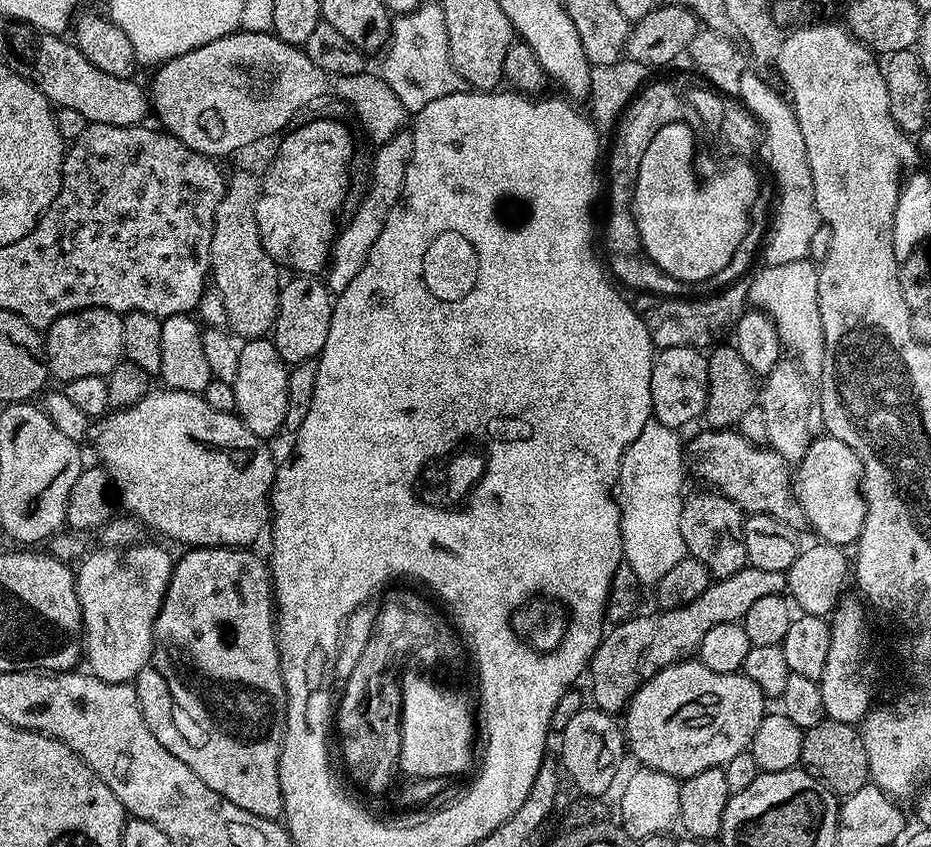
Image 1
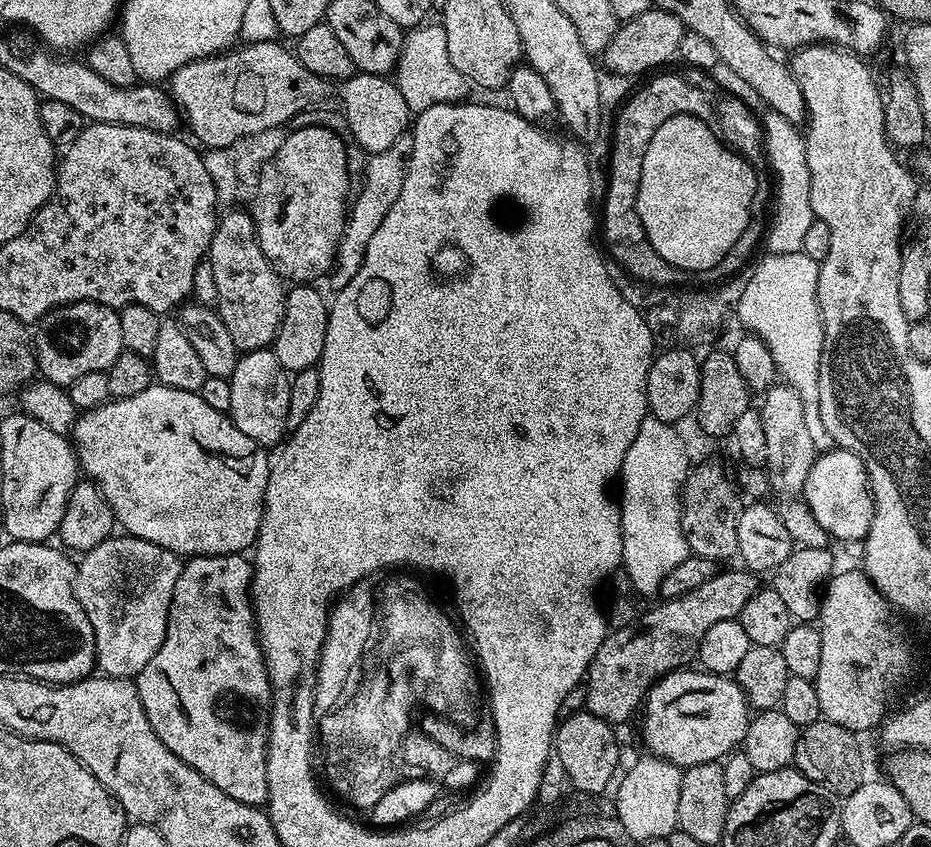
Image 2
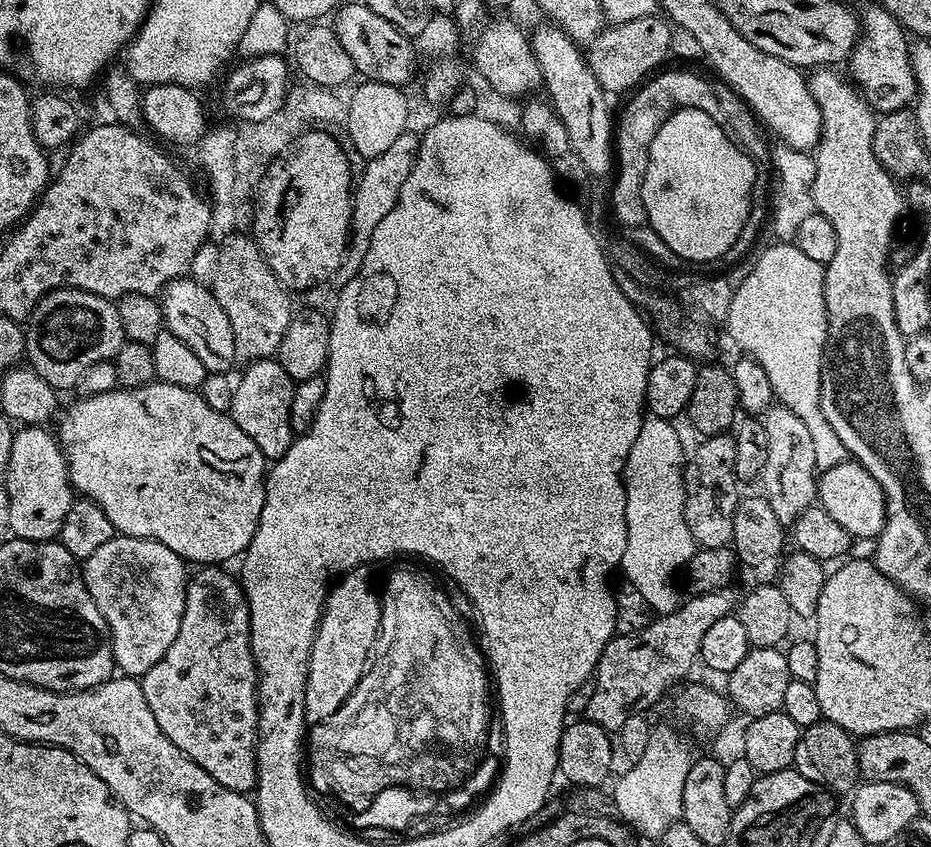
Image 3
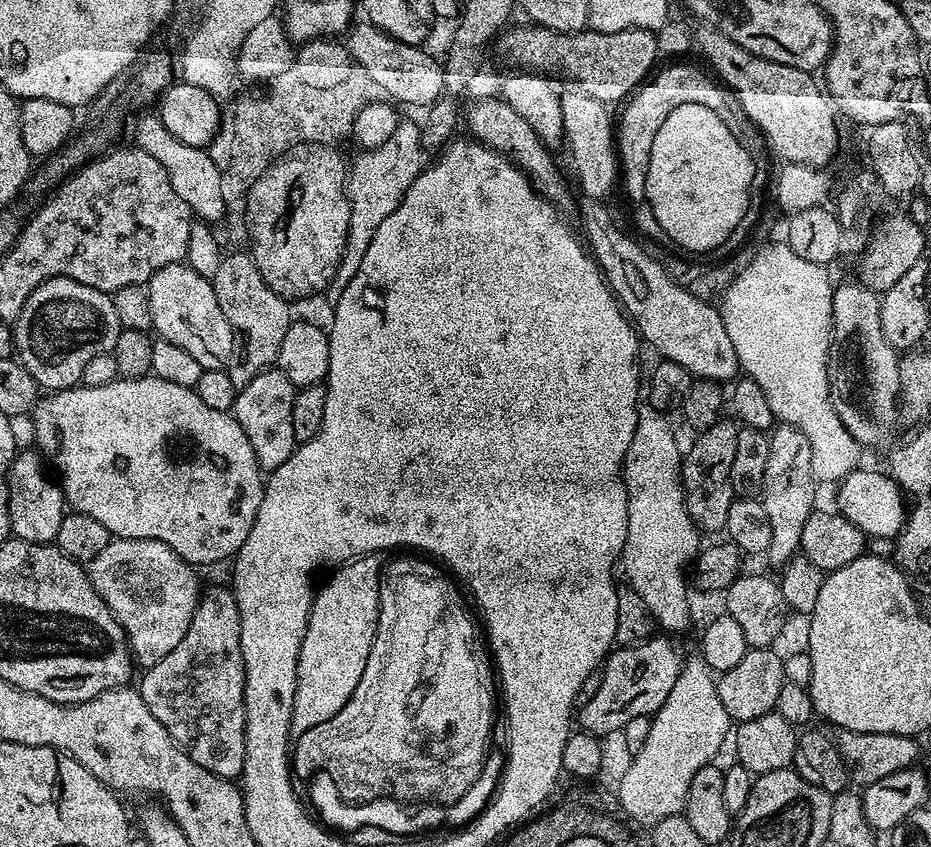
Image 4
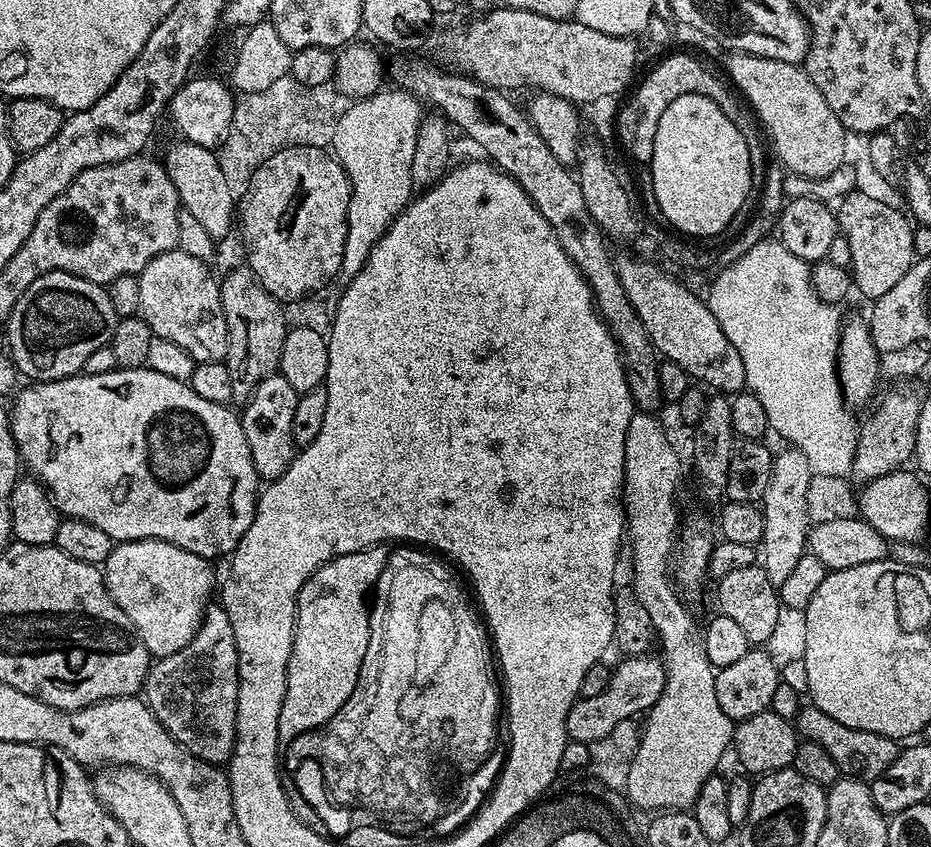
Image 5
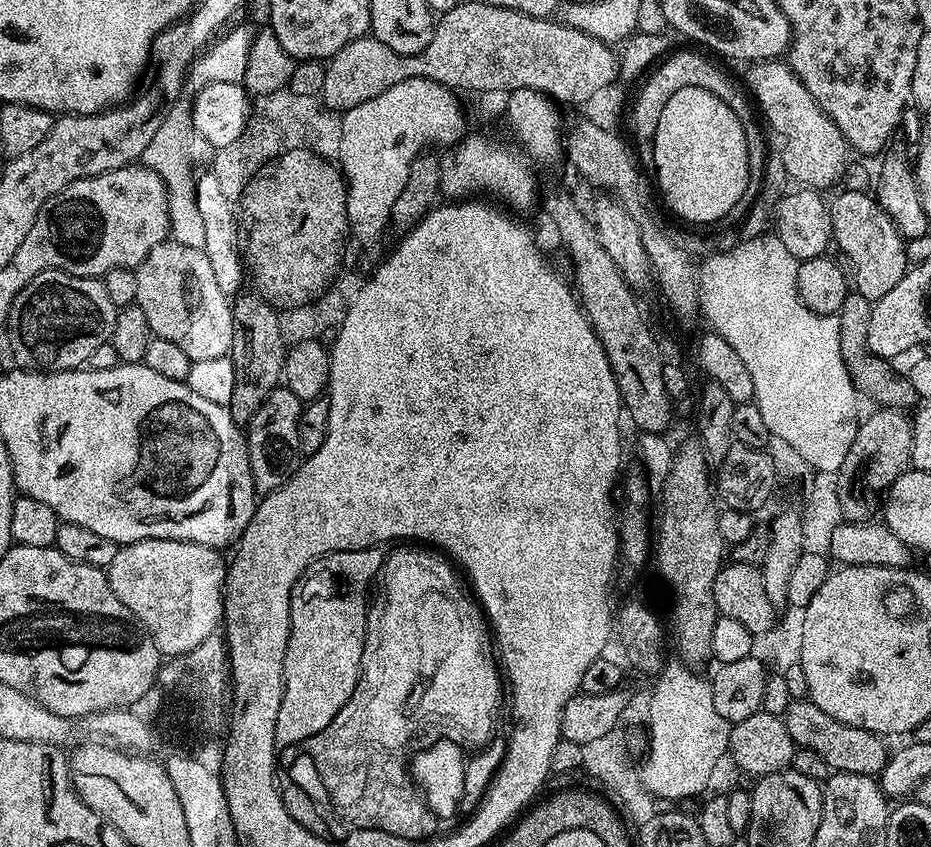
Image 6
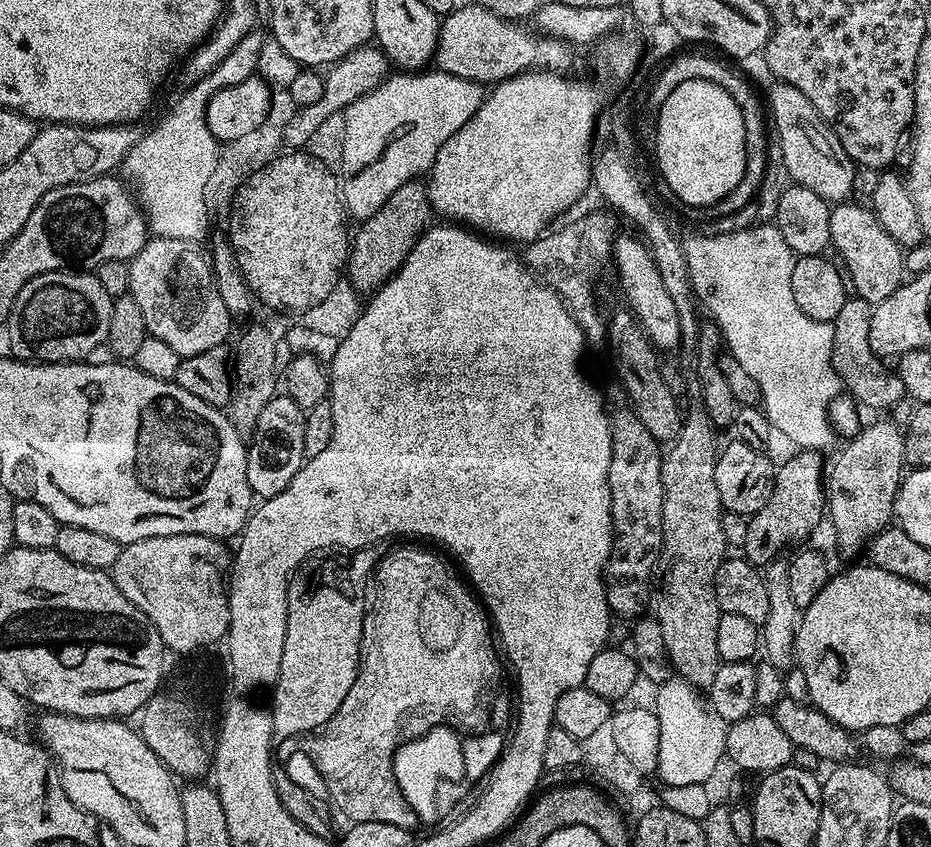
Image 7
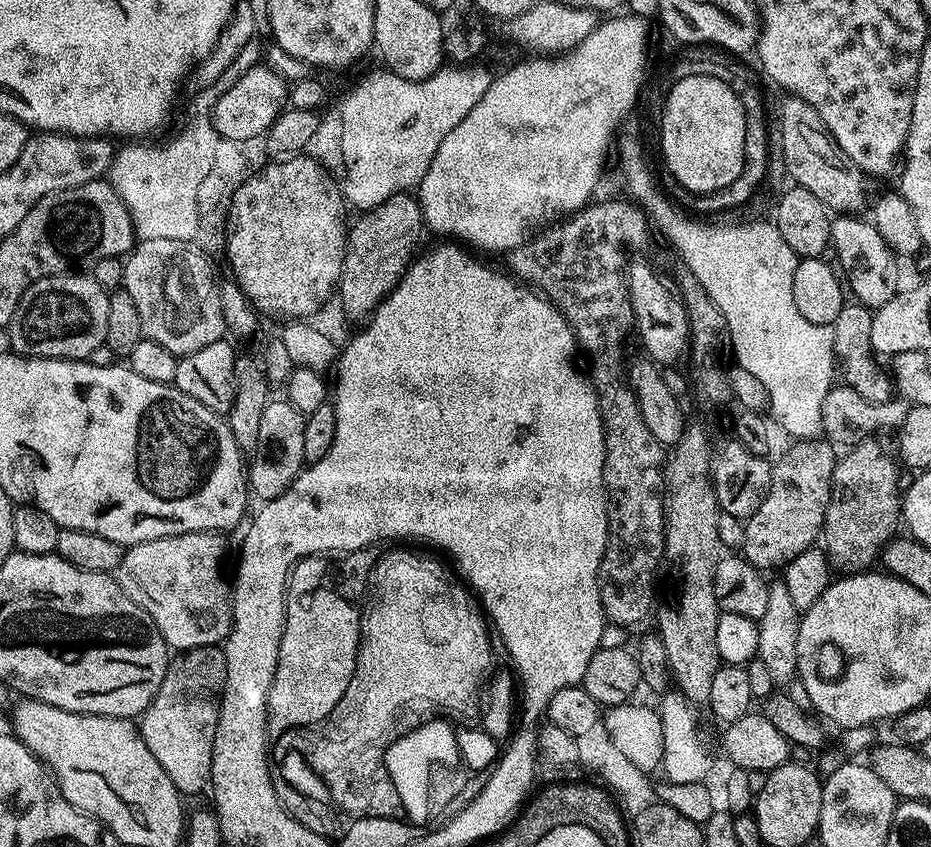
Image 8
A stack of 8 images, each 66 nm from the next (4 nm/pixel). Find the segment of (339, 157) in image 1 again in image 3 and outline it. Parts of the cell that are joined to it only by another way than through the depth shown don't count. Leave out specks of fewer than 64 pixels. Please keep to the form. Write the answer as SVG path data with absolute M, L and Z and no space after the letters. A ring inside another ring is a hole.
M309 130L302 133L292 145L264 169L254 197L254 215L251 231L266 263L278 282L293 293L307 288L327 285L344 261L350 243L352 209L354 207L354 172L348 165L344 148L328 130Z

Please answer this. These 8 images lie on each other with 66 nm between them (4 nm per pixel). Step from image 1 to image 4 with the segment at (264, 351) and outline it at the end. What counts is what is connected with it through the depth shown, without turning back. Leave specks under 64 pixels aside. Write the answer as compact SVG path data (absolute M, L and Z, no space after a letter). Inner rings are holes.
M275 366L258 373L253 381L237 391L231 413L238 426L242 426L246 438L250 438L250 446L261 469L271 470L282 466L282 462L286 462L286 458L294 454L297 442L290 414L294 410L297 391L290 378L286 378L286 374L282 374Z

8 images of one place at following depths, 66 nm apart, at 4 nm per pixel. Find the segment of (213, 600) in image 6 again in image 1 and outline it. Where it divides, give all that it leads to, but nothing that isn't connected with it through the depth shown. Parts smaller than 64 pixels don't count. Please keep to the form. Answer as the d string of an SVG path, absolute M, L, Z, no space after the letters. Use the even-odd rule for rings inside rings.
M147 542L134 544L130 548L100 546L97 549L97 552L89 551L79 561L80 572L78 568L75 573L76 597L80 603L82 621L82 656L86 664L88 660L86 668L91 675L102 682L126 684L135 681L152 653L154 622L172 577L174 556L171 556L166 549Z

